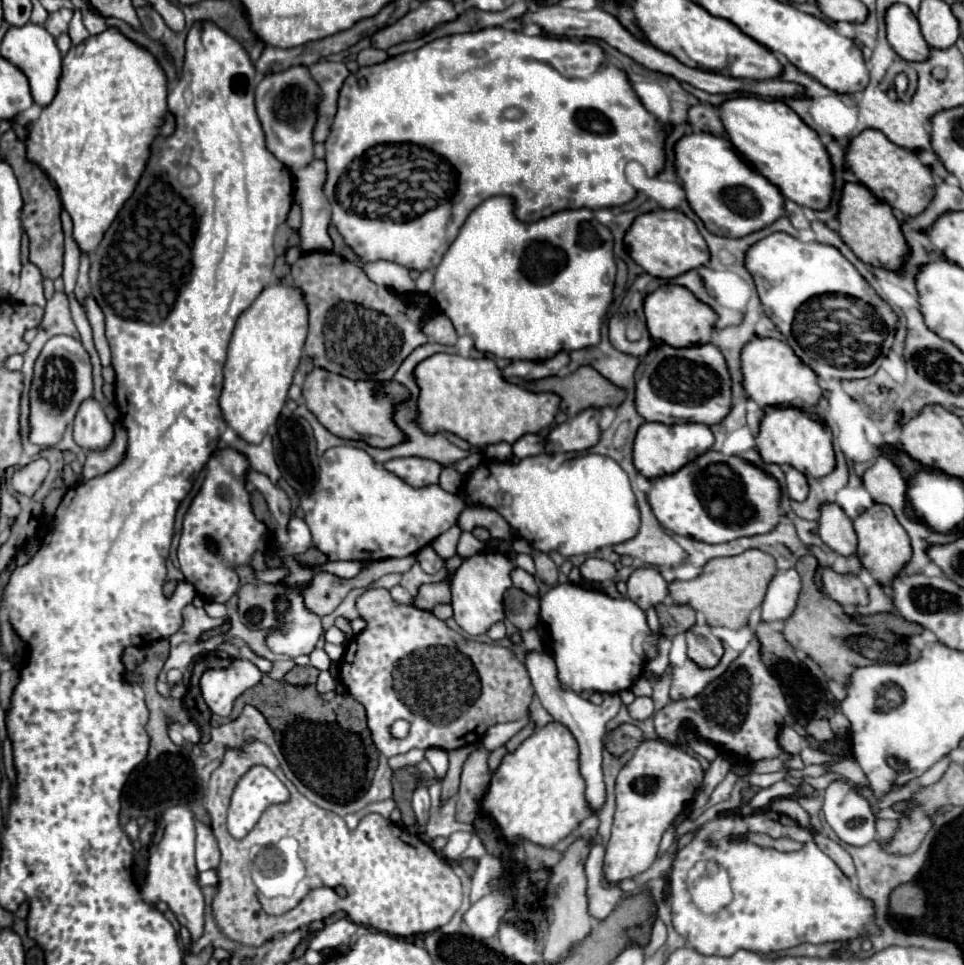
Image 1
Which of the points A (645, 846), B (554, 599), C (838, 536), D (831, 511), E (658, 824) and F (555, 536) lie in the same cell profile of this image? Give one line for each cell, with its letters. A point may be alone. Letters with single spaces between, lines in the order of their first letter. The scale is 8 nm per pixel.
A E
B
C D
F

